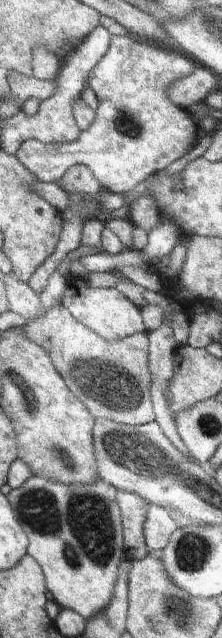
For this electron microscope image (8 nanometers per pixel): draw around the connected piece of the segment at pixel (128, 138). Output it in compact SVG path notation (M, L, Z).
M131 33L122 37L112 35L107 54L87 77L89 86L93 88L98 98L93 123L88 129L80 131L79 138L75 139L75 142L45 144L35 139L27 139L16 152L17 160L36 176L37 181L55 184L71 165L85 165L91 169L103 189L125 195L140 182L157 175L171 162L187 154L197 144L199 126L194 123L189 111L173 104L167 98L165 89L177 79L191 74L198 65L193 58L178 49L135 38Z

